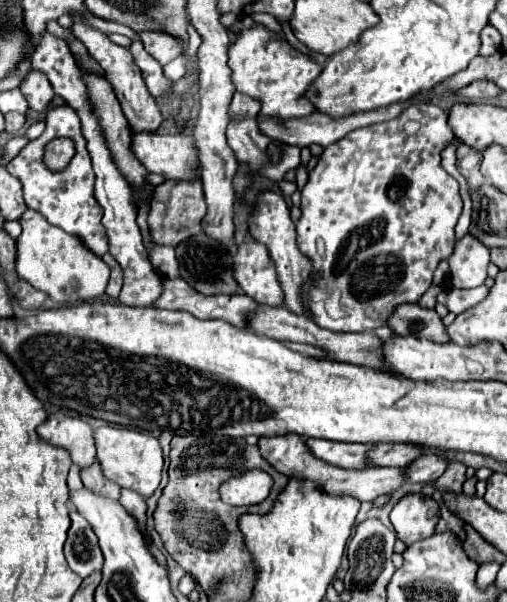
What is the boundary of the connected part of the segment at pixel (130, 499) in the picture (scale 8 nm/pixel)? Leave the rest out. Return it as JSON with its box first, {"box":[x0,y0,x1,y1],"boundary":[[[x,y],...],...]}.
{"box":[120,490,146,532],"boundary":[[[122,490],[120,502],[138,520],[140,528],[146,532],[146,524],[144,524],[146,522],[146,498],[142,494],[136,494],[134,490]]]}

